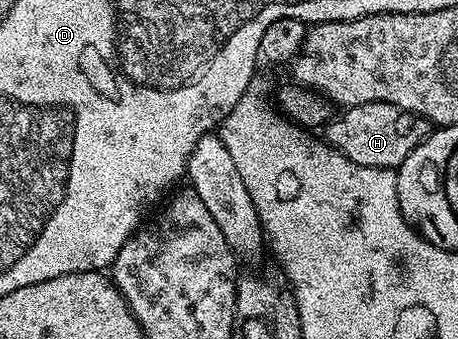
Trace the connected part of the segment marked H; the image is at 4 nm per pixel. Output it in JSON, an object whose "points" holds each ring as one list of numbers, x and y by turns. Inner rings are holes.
{"points":[[383,102,354,104,342,112,345,112,342,116,340,113,324,125,325,140,330,149,341,152,359,166,396,170,405,161,407,154,411,154,415,146,419,146,429,137,431,131,429,121,421,116]]}

